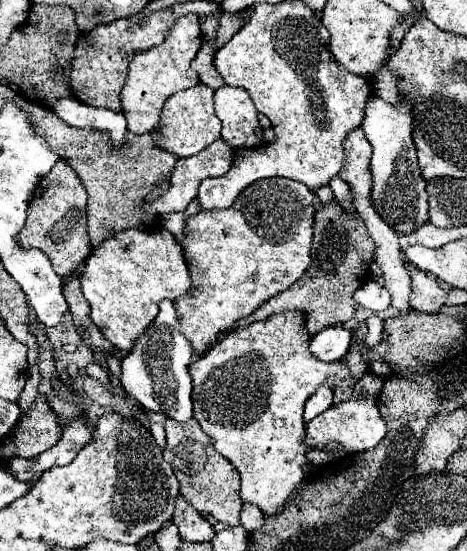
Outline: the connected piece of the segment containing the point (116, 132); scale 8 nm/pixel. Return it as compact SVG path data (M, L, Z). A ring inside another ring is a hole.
M59 98L53 106L47 106L47 110L73 128L91 128L91 130L105 132L109 136L109 144L115 148L125 144L127 120L121 112L93 108L73 98Z

